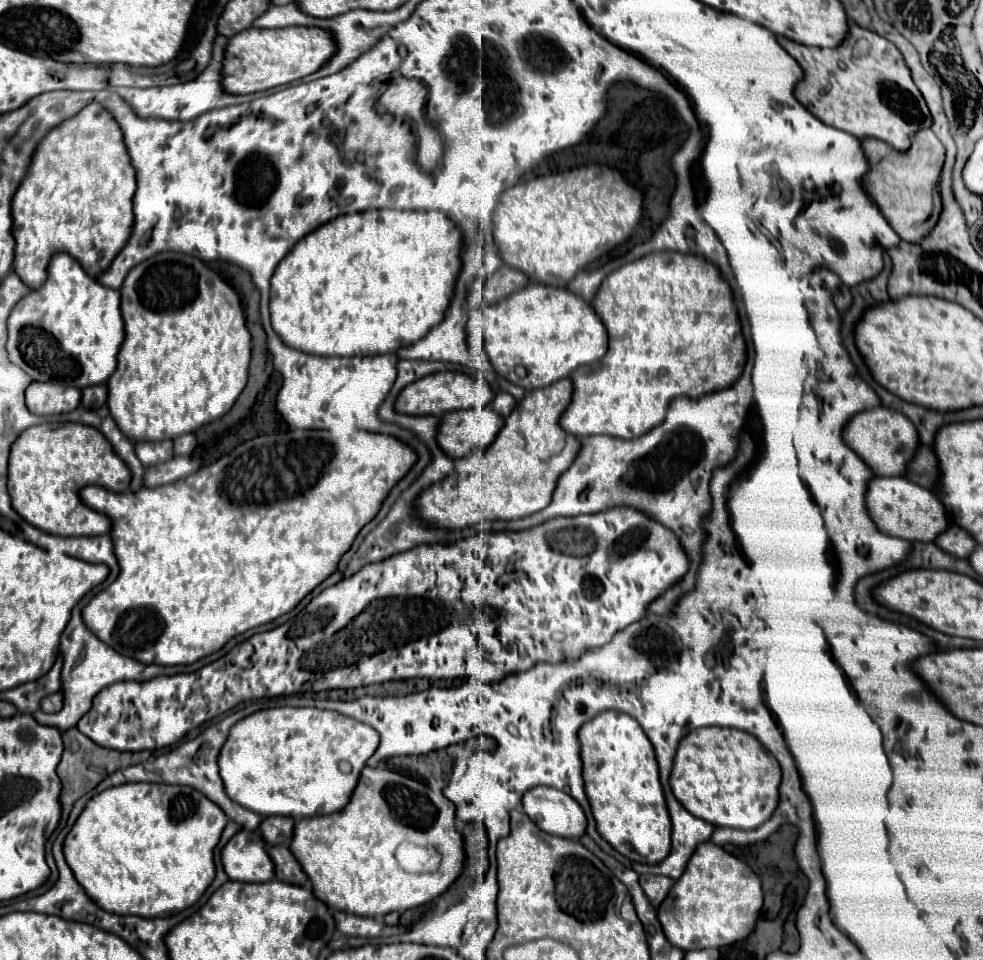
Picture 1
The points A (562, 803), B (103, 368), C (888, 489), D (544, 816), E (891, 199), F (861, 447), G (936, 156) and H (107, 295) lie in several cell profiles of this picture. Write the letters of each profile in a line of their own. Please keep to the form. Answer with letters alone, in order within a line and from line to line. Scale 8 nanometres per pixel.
A D
B H
C
E G
F

